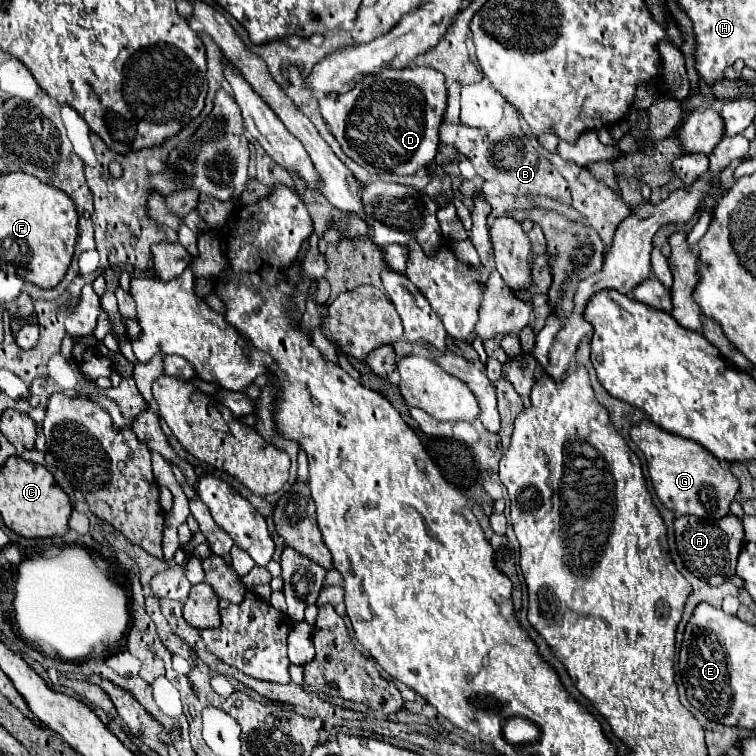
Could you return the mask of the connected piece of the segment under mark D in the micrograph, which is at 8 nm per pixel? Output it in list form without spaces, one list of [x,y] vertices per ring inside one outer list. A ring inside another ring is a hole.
[[[405,67],[385,71],[383,75],[369,75],[343,95],[325,95],[319,99],[321,115],[327,121],[333,137],[339,141],[343,153],[349,155],[357,165],[377,175],[413,175],[427,167],[433,161],[439,145],[439,123],[445,107],[445,79],[439,71],[429,67]]]

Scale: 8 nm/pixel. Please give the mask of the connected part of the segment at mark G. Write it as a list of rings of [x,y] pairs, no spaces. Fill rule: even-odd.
[[[649,419],[631,429],[631,439],[647,459],[649,475],[659,501],[677,517],[695,515],[703,519],[721,519],[729,513],[729,505],[739,491],[739,481],[705,447],[663,431]]]

